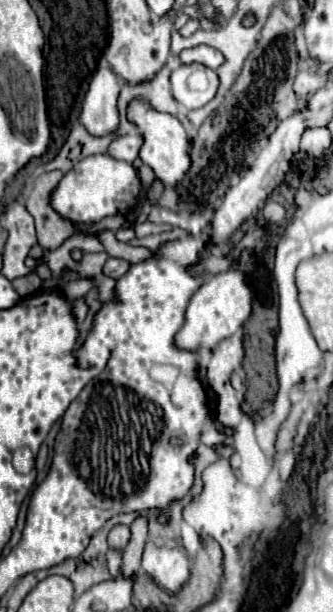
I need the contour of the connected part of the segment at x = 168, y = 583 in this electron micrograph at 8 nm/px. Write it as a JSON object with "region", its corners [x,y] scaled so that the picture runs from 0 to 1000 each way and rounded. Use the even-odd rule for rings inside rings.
{"region":[[[441,884],[423,923],[429,933],[477,953],[477,959],[526,969],[556,953],[556,946],[568,946],[574,917],[538,891],[502,894],[465,884]]]}

